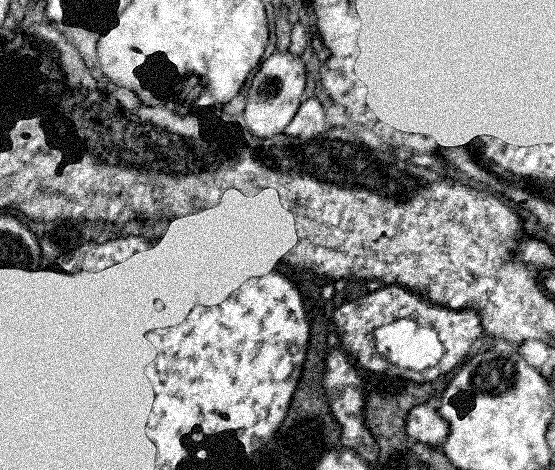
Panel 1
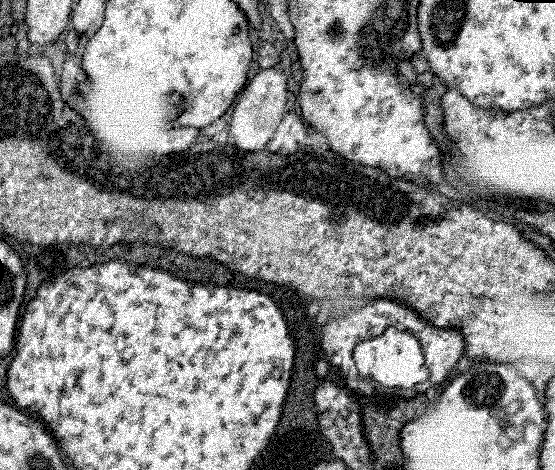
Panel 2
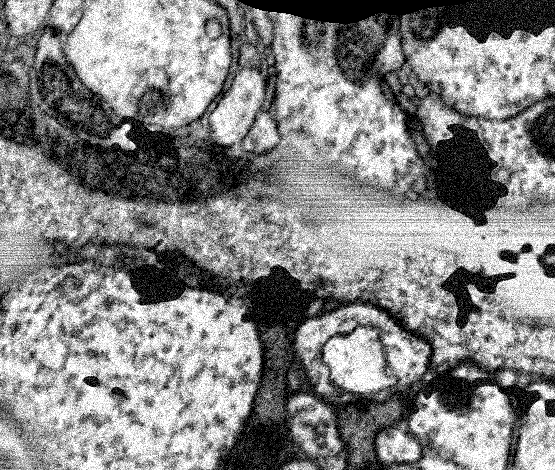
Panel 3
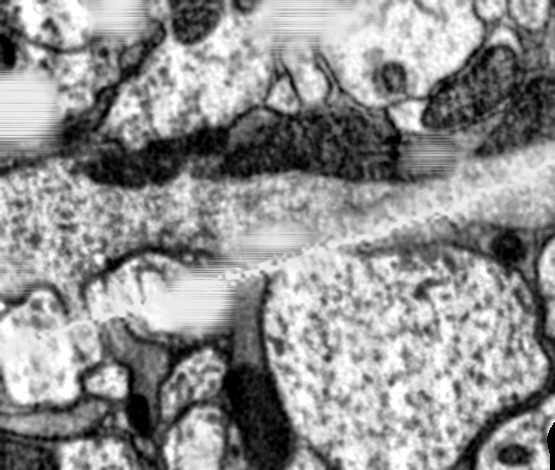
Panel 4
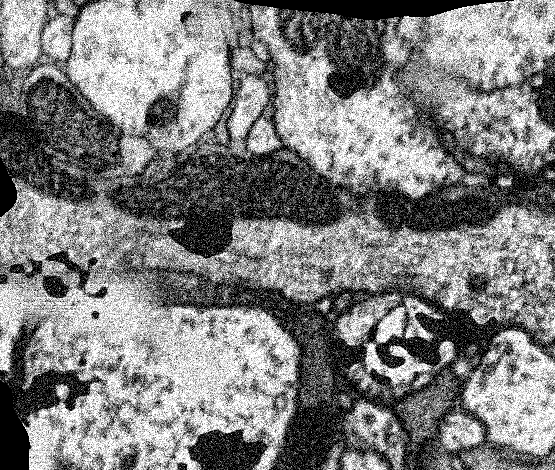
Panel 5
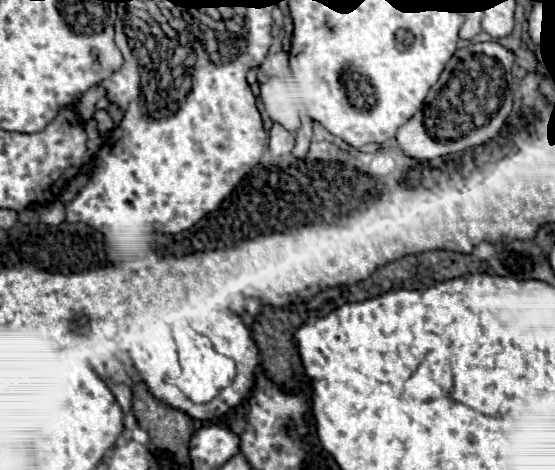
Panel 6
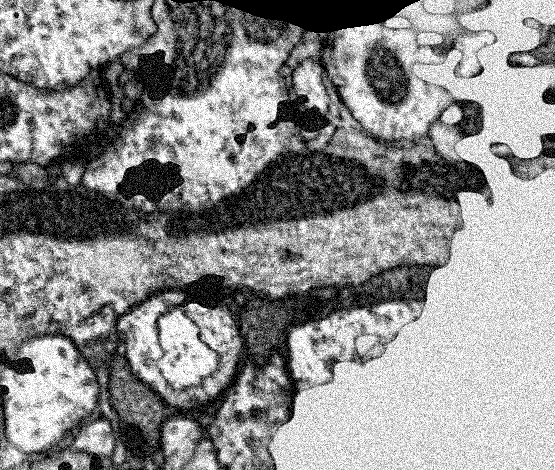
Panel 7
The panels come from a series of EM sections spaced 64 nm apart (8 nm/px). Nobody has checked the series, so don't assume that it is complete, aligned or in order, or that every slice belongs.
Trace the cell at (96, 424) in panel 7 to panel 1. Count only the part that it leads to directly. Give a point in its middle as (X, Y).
(422, 425)

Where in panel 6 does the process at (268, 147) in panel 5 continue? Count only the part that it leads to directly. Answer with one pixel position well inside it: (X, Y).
(280, 143)

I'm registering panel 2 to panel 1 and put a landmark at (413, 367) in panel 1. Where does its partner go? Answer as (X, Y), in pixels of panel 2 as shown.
(402, 383)

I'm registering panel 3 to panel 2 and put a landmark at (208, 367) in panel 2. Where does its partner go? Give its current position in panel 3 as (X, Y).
(179, 368)

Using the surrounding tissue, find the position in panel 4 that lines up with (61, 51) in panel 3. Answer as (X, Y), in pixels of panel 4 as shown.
(490, 45)

